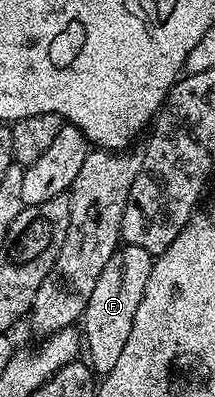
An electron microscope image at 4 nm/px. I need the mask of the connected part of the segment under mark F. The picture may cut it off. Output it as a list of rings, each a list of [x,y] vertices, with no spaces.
[[[123,243],[112,254],[96,282],[88,306],[82,319],[84,346],[89,354],[88,362],[97,375],[103,376],[116,366],[128,334],[132,330],[132,321],[136,318],[136,309],[140,307],[140,298],[144,298],[144,286],[148,286],[148,274],[152,274],[155,257],[141,246]]]

